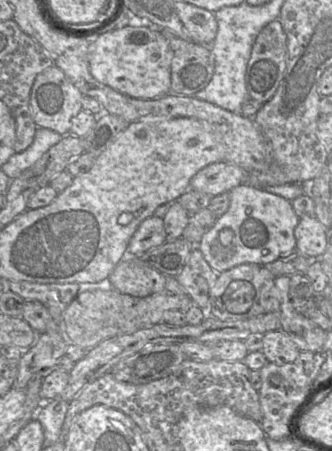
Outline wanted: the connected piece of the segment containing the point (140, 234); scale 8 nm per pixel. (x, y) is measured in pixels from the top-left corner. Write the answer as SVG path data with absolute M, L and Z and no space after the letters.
M152 215L137 228L128 244L127 256L140 255L164 244L167 240L162 218Z

